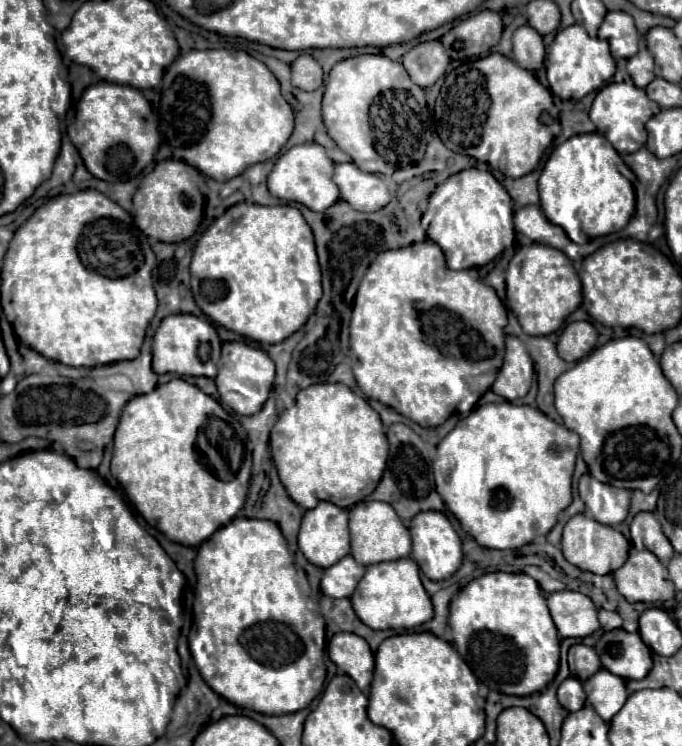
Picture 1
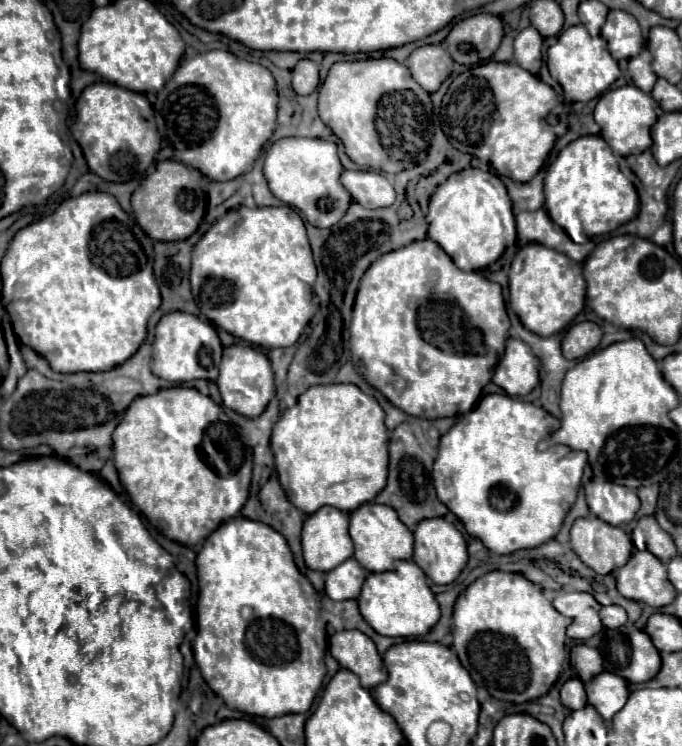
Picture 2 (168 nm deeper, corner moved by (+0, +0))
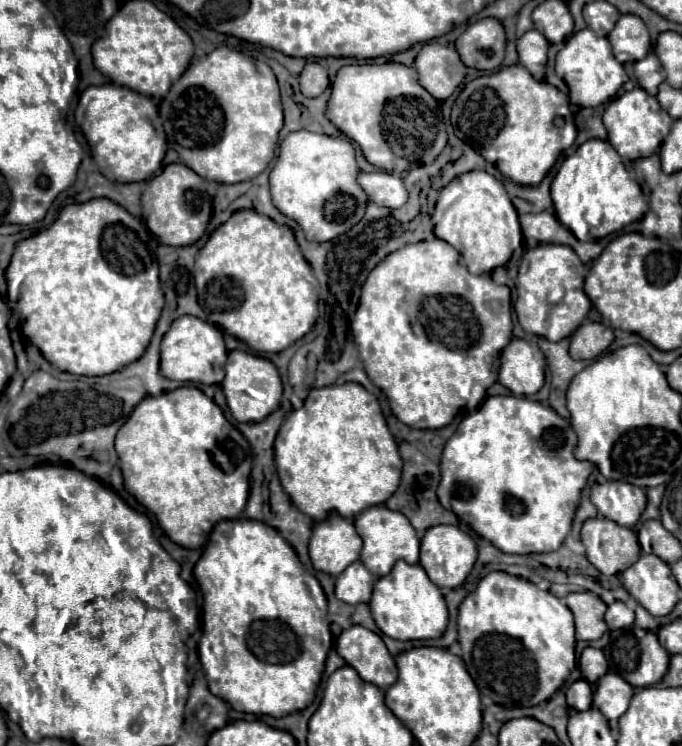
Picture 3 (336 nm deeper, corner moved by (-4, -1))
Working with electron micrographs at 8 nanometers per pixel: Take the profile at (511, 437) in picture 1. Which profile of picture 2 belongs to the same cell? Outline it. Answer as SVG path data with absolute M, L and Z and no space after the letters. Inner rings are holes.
M491 394L491 396L485 396L471 412L463 414L455 426L441 436L441 444L439 444L439 454L435 458L435 464L433 464L433 486L437 490L437 496L439 500L463 522L467 534L479 538L491 552L495 554L511 554L511 552L517 552L517 550L523 550L523 548L535 548L547 540L551 540L561 524L563 524L563 518L565 514L569 512L569 508L573 506L575 498L577 498L577 490L579 490L579 484L581 484L581 476L583 476L583 468L587 464L587 454L581 452L581 450L573 450L569 446L563 446L563 444L553 444L549 442L551 434L555 430L559 430L561 422L557 418L553 418L549 412L545 412L543 408L539 406L533 406L531 402L523 402L523 400L515 400L515 398L509 398L507 394Z

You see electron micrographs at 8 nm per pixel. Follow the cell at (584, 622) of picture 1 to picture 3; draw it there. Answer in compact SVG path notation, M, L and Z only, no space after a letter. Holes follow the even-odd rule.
M569 593L565 603L575 615L577 639L595 641L607 631L607 623L603 619L605 603L595 593Z

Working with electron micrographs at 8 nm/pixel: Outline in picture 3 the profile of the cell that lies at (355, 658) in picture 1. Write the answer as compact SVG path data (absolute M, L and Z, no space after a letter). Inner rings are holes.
M353 625L339 635L337 653L359 673L359 677L363 677L363 681L381 689L397 681L395 659L387 651L383 639L361 625Z

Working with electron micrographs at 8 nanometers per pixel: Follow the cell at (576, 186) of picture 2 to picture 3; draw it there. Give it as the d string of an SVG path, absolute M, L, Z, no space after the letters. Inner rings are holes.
M601 139L585 141L571 157L563 161L551 183L551 199L559 221L567 225L579 241L607 237L625 225L639 221L647 211L647 201L641 187L630 176L611 143Z

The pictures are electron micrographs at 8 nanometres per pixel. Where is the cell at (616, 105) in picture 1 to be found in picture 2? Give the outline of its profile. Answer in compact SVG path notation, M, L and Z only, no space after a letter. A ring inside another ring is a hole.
M633 84L607 90L597 106L595 106L595 122L601 126L601 136L611 144L613 152L619 156L629 156L629 154L639 154L645 152L651 146L651 124L663 114L659 104L651 98L651 94L639 90Z

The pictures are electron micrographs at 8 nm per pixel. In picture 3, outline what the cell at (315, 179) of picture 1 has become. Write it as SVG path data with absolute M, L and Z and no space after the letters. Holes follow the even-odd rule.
M293 131L279 145L277 163L269 175L273 205L297 221L307 241L331 241L357 225L367 207L367 193L357 183L359 167L351 141L311 131Z

